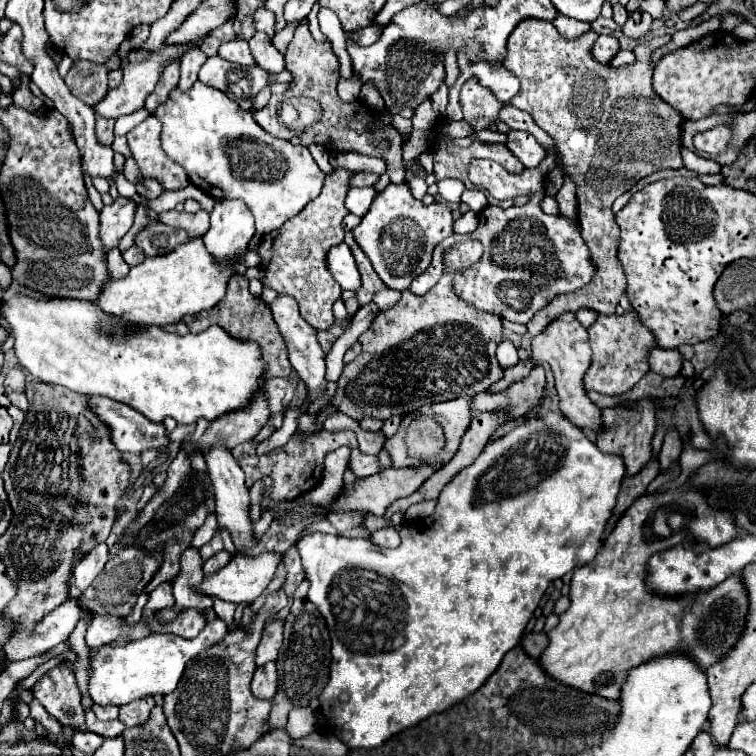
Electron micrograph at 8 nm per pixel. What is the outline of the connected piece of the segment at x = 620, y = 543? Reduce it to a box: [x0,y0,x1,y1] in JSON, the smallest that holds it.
[539,490,747,700]

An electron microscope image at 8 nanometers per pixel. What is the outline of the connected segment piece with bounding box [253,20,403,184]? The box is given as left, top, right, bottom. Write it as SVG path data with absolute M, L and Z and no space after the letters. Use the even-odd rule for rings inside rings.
M303 20L303 22L301 22L301 24L299 24L299 28L297 28L297 32L295 32L295 38L293 38L293 40L291 40L291 44L289 44L289 46L287 46L287 52L285 52L285 56L297 56L297 58L293 58L293 60L287 60L287 64L297 64L297 78L295 78L295 80L293 80L293 82L291 82L291 88L289 88L289 90L287 90L287 92L285 92L285 94L279 94L279 96L271 96L271 100L269 100L269 104L267 104L267 106L265 106L265 108L261 108L261 110L255 110L255 112L253 112L253 118L255 118L255 122L257 122L257 124L259 124L259 126L261 126L261 128L263 128L263 130L265 130L265 132L269 132L269 134L271 134L271 136L275 136L275 138L283 138L283 140L291 140L291 136L293 136L293 134L295 134L295 132L297 132L297 138L301 138L301 144L305 144L305 146L309 146L309 144L311 144L311 142L317 142L317 144L321 144L321 146L325 146L325 148L329 148L329 150L339 150L339 152L359 152L359 154L369 154L369 156L381 156L381 158L385 158L385 160L387 160L387 162L389 162L389 168L387 168L387 174L389 174L389 178L391 178L391 182L393 182L393 184L401 184L401 182L403 182L403 166L401 166L401 160L403 160L403 158L401 158L401 142L403 142L403 140L401 140L401 136L399 136L399 134L397 134L397 130L395 130L395 128L389 128L389 126L385 126L385 128L377 128L377 130L375 130L375 132L369 132L369 130L367 130L367 122L369 122L369 120L371 120L371 112L369 112L369 110L367 110L367 106L363 106L363 104L361 104L361 102L351 102L351 104L345 104L345 102L343 102L343 100L339 100L339 96L337 96L337 82L339 82L339 60L337 60L337 56L335 56L335 52L333 52L333 50L331 50L331 42L323 42L323 44L321 44L321 42L315 42L315 40L313 40L313 36L311 36L311 32L309 32L309 22L307 22L307 20ZM291 96L297 96L297 98L309 98L309 100L317 100L317 106L313 106L313 104L311 104L311 106L307 106L307 104L301 104L301 126L297 126L297 128L295 128L295 132L293 132L293 130L289 130L289 128L285 128L285 126L281 126L281 124L279 124L279 122L277 122L277 106L279 106L279 104L281 104L281 100L285 100L285 98L291 98ZM377 140L387 140L387 142L389 142L389 150L383 150L383 148L377 148L377 146L373 146L373 142L377 142Z

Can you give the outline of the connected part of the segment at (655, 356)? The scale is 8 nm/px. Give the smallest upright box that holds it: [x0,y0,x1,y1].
[649,347,683,378]

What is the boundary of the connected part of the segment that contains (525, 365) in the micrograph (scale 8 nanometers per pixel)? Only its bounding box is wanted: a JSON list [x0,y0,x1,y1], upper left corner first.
[489,362,535,394]

